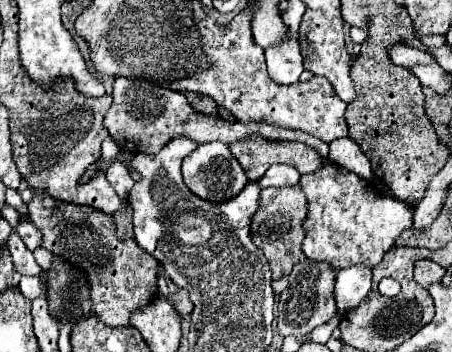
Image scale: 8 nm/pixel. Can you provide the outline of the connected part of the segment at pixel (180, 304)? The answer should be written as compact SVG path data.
M179 289L175 295L171 295L171 301L173 301L173 305L175 305L175 309L179 311L181 317L189 317L189 315L191 315L193 303L191 303L191 299L189 299L187 289Z

